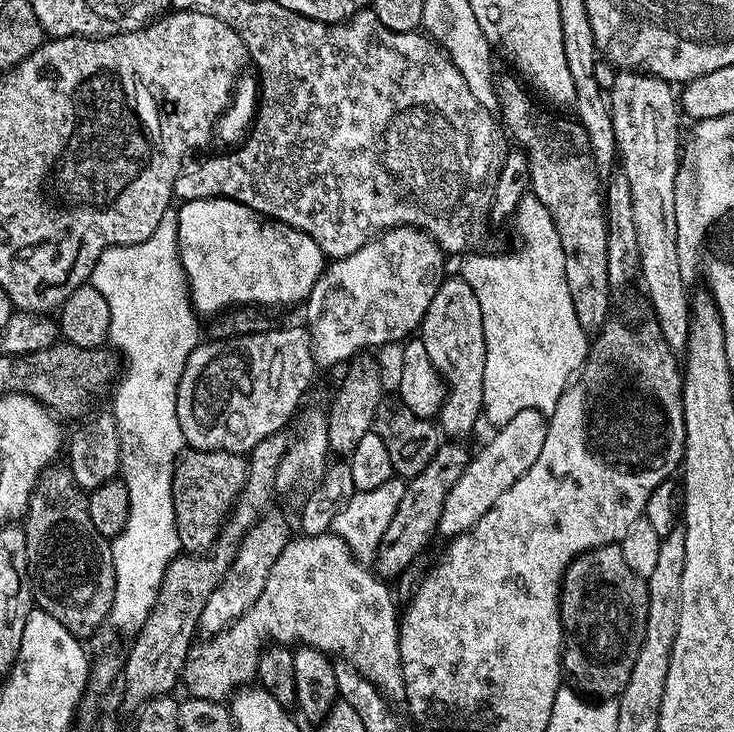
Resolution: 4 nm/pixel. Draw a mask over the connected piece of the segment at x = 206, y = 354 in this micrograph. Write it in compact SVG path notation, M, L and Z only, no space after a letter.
M307 327L276 328L273 332L252 332L249 336L235 335L229 334L223 338L212 338L209 344L207 342L201 342L192 351L190 358L186 358L186 366L182 370L182 378L178 382L178 402L176 403L176 409L178 410L178 426L182 426L184 442L189 449L199 450L201 452L251 453L252 448L258 446L258 442L262 442L270 434L283 432L289 427L287 425L288 419L292 415L294 417L297 415L298 409L301 407L300 399L303 398L304 391L311 386L312 375L318 372L317 364L312 357L312 342Z

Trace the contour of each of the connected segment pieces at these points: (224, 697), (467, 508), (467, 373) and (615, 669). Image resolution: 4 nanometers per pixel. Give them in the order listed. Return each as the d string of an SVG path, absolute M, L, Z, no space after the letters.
M334 534L320 536L297 535L285 545L266 578L266 588L254 602L228 628L216 635L209 635L205 644L193 647L184 666L183 683L188 683L189 693L207 700L227 701L234 690L251 685L256 680L260 654L271 642L285 646L317 648L319 652L336 658L341 652L343 659L357 668L390 702L404 700L404 675L400 665L400 625L398 608L392 601L392 592L385 581L371 567L365 566Z
M531 408L522 410L510 418L510 422L499 425L492 436L492 441L481 450L480 453L473 455L468 461L466 470L458 482L446 496L446 502L442 506L442 516L438 527L439 535L444 538L460 536L468 532L485 514L534 466L534 458L542 454L542 442L546 442L546 430L548 423L545 413Z
M453 274L442 281L420 322L418 338L426 346L436 372L444 379L446 391L438 417L439 431L448 438L464 438L460 436L475 426L484 410L486 338L482 330L482 306L478 306L478 298L474 298L474 290L470 290L463 276Z
M619 543L591 548L574 557L560 583L560 621L564 627L562 668L567 679L569 676L585 697L601 701L619 697L626 682L630 682L630 670L634 670L634 662L642 650L647 617L646 580L626 566Z

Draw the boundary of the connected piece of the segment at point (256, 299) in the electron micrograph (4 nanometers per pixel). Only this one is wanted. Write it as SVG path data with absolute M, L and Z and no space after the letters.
M224 196L183 201L176 217L180 265L188 280L192 307L197 313L205 312L206 315L215 317L225 310L232 310L235 304L261 304L264 308L276 308L279 304L303 305L326 267L324 252L318 242L310 238L310 234L262 216L250 206L227 200Z

